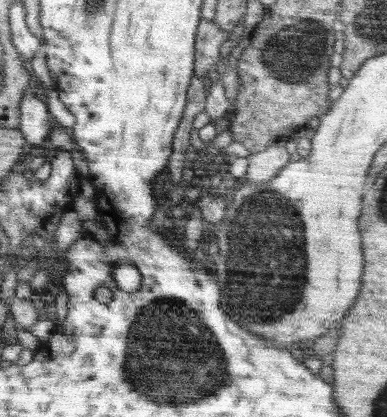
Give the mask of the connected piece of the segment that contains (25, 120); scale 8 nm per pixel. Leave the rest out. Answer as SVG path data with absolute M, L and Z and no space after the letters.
M33 90L28 91L22 103L20 129L27 134L29 143L33 146L43 144L55 129L51 122L53 122L53 116L49 104L39 100Z

